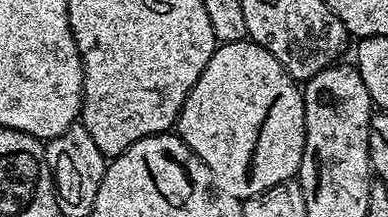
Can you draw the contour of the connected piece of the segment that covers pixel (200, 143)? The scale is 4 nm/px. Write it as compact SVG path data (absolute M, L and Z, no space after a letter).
M251 39L217 44L210 63L206 63L206 71L202 71L198 83L194 83L194 87L188 92L188 98L184 101L178 122L178 135L198 154L213 182L223 192L229 193L231 197L241 199L253 197L278 183L293 180L300 172L302 151L304 150L304 95L301 86L284 70L282 63L278 63L278 59L274 59L274 55L270 55L270 51L266 51L260 45L254 44Z

